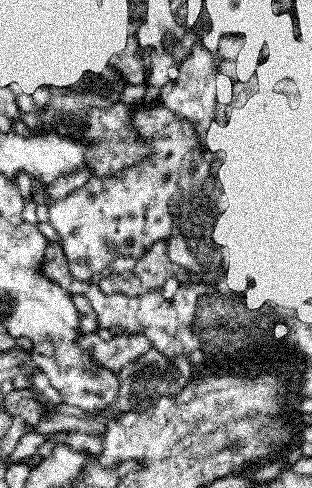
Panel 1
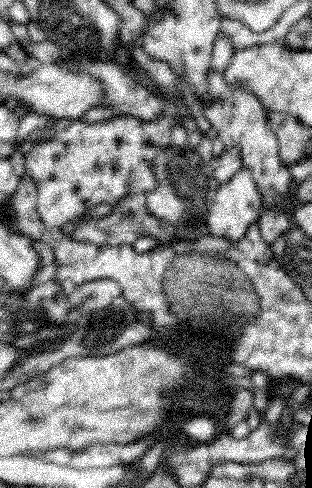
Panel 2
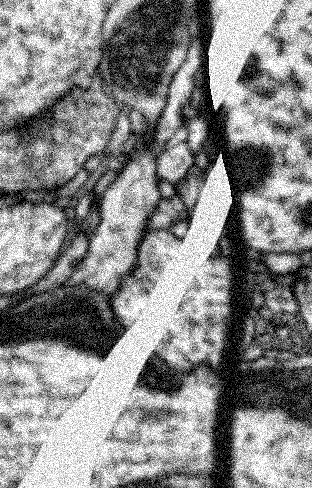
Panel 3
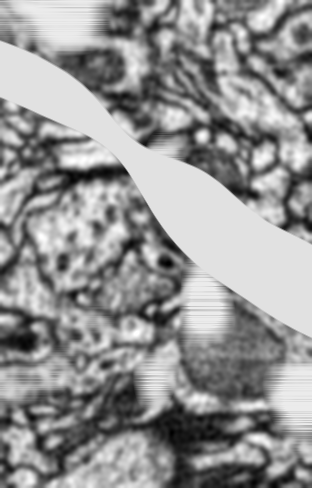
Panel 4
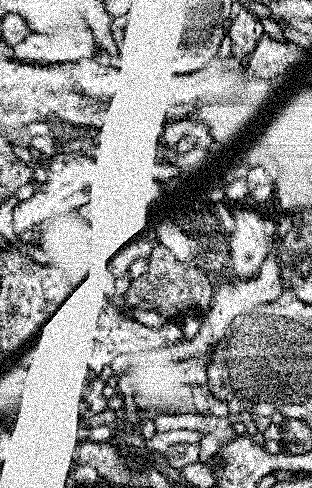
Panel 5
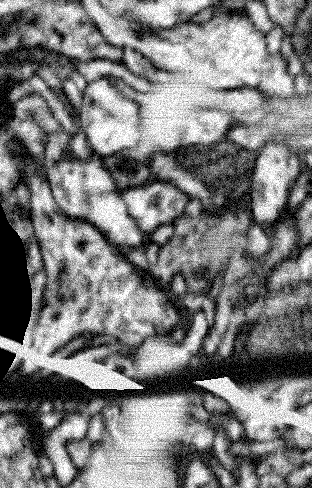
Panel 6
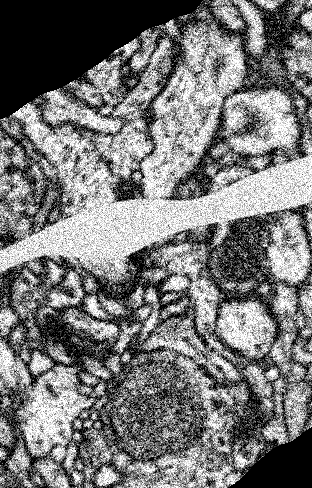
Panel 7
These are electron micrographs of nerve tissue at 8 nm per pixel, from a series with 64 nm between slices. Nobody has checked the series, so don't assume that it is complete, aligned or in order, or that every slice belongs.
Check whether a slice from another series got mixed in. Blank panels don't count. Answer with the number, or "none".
3

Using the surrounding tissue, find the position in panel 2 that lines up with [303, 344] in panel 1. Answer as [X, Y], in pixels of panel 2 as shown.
[261, 315]

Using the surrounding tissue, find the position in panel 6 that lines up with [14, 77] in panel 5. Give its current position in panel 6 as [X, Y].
[52, 1]

